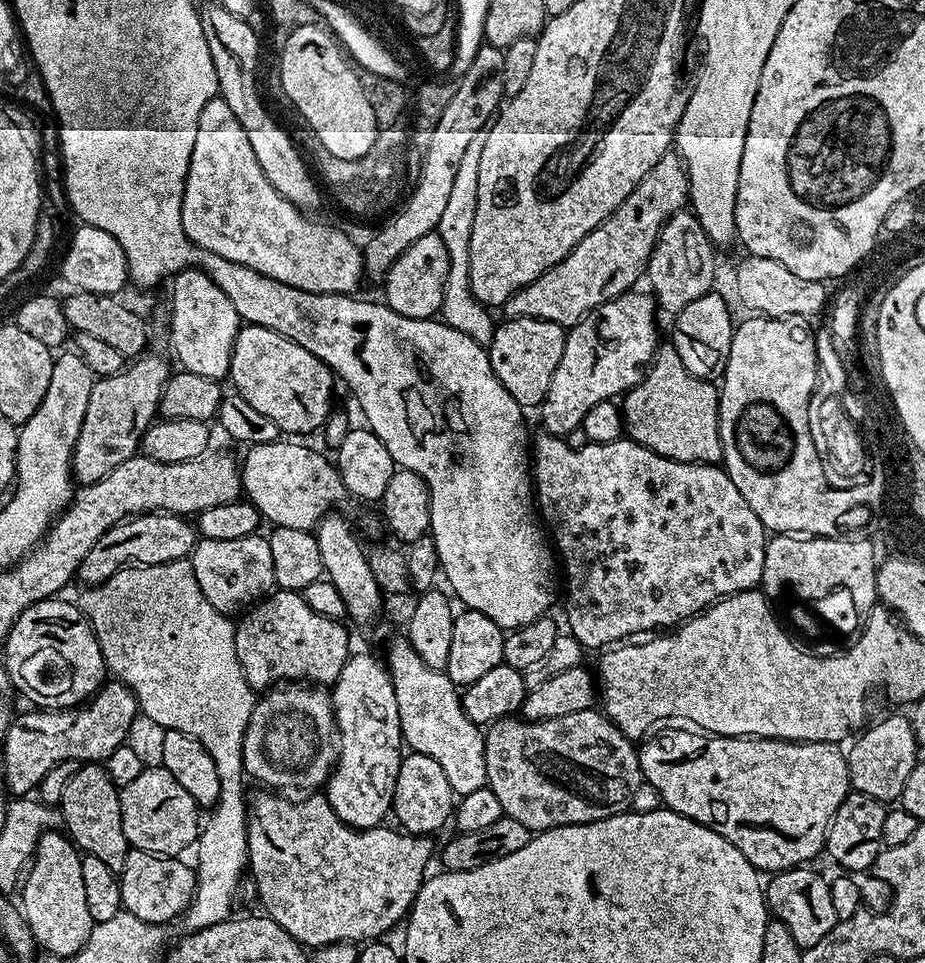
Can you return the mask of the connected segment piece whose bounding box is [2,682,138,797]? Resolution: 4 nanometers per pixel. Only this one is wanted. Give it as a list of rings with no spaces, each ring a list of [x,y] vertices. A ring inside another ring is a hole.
[[[108,682],[95,696],[75,708],[54,708],[51,710],[28,710],[15,717],[6,738],[2,741],[4,748],[4,784],[13,797],[27,797],[39,789],[40,784],[62,762],[79,760],[81,764],[103,762],[129,739],[128,731],[138,717],[136,696],[127,686],[119,682]]]

